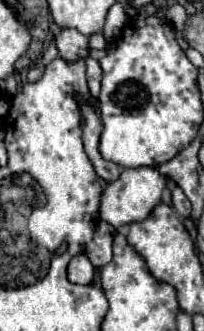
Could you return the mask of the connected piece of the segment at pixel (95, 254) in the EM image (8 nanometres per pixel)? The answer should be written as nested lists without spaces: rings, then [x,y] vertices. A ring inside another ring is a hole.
[[[98,222],[94,240],[86,246],[86,256],[90,258],[92,266],[98,270],[102,266],[106,266],[112,258],[112,232],[108,228],[112,228],[112,226],[106,222]]]

